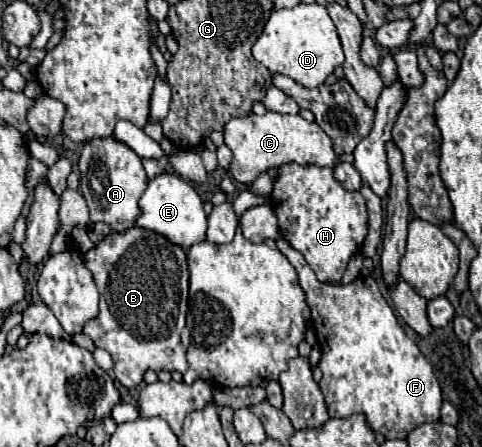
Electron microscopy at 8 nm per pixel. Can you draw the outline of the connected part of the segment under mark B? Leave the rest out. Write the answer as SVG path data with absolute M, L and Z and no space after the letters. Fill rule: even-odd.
M133 227L127 233L109 233L103 241L97 243L95 249L83 255L83 261L95 275L101 301L99 315L91 319L83 333L89 335L95 347L101 347L111 353L115 367L113 373L127 389L133 389L143 383L143 373L147 369L159 371L179 371L185 373L189 363L185 359L185 347L181 345L181 331L185 327L187 315L187 291L189 291L189 271L187 271L187 255L181 247L169 243L163 235L147 231L143 227Z

